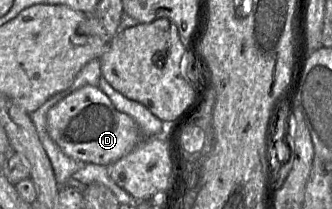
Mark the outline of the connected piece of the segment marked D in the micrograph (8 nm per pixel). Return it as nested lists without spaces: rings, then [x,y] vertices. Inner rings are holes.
[[[89,85],[76,90],[50,108],[47,113],[47,131],[68,157],[103,166],[114,164],[143,140],[135,121],[118,111],[99,87]]]

